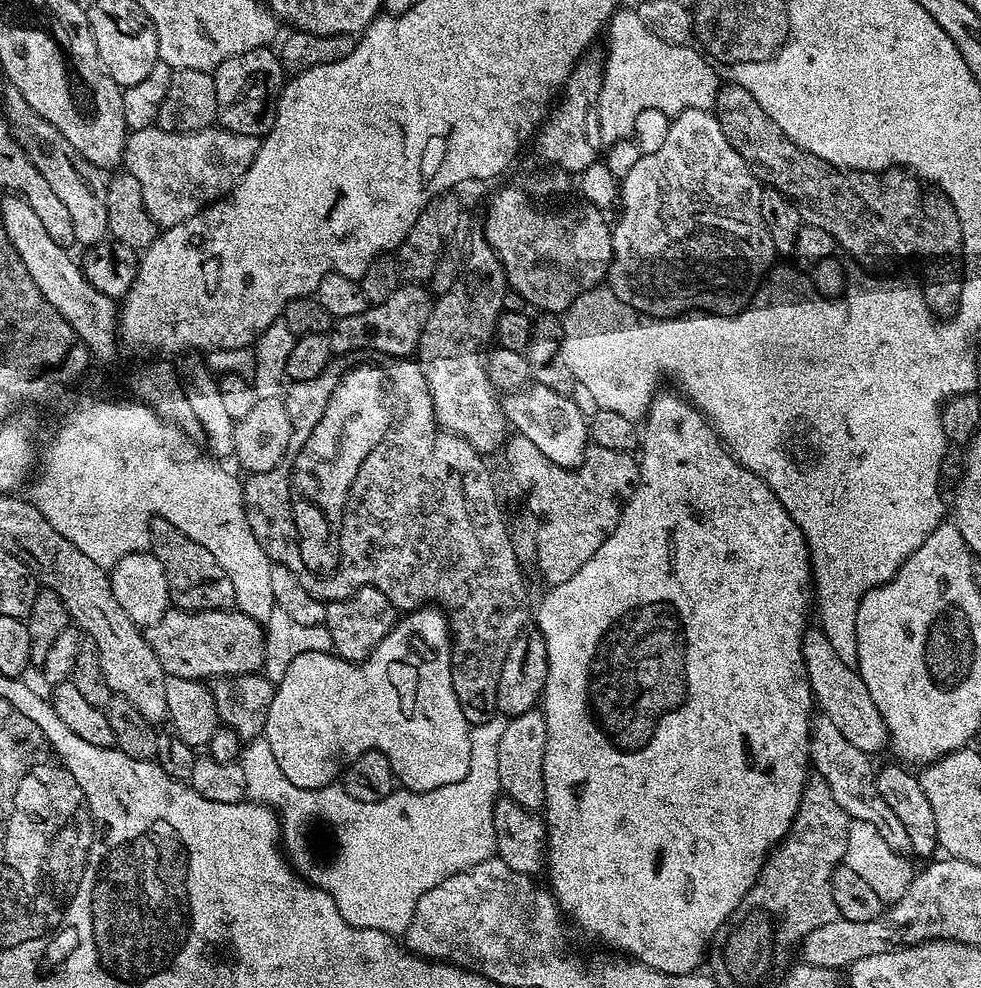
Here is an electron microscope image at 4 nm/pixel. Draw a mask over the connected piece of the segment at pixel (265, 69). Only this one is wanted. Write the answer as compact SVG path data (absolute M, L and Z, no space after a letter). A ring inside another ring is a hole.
M271 47L246 50L246 54L234 54L215 68L216 118L225 132L250 134L261 138L268 135L276 117L276 102L286 83L286 73L280 65L279 55Z

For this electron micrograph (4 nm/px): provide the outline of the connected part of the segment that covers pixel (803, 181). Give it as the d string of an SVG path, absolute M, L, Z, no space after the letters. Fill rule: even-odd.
M725 82L717 87L714 115L718 126L722 126L722 134L726 134L726 142L742 154L742 162L750 166L761 185L778 190L791 200L804 224L826 230L864 270L891 260L917 260L924 275L922 291L928 307L940 318L955 312L964 285L964 247L956 207L947 196L923 192L921 181L908 170L889 170L871 179L856 178L852 188L848 188L849 177L843 171L790 142L778 122L754 102L754 94L737 84Z

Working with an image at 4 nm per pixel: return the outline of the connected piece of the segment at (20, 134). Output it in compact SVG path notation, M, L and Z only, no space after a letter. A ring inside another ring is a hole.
M5 87L4 108L2 114L6 118L9 130L20 144L20 148L30 158L30 162L46 178L46 183L54 189L54 194L65 204L70 213L70 219L74 226L74 238L76 244L91 246L105 243L108 236L108 223L106 222L106 190L108 180L105 173L98 166L86 162L66 138L46 118L42 118L32 109L30 102L22 98L17 88Z

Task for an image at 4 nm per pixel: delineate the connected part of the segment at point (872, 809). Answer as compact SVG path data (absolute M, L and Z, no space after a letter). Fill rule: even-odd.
M822 714L817 715L811 721L811 726L808 753L813 771L826 782L830 788L830 794L833 795L838 806L846 811L849 819L874 826L882 834L882 841L891 848L896 848L898 825L894 818L894 810L890 809L890 806L883 801L882 796L877 794L874 767L872 768L870 762L871 757L851 745L839 733L838 726L835 726L830 718L826 718Z

